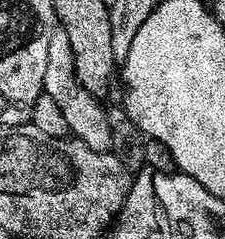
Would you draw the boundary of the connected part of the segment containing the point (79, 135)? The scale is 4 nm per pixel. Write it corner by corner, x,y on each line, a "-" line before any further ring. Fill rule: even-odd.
57,28
50,36
50,45
46,59
46,80
44,93
58,104
59,111
67,119
69,135
75,141
81,142
86,148
101,152
111,151
110,124
108,123
107,109
102,105
97,95
86,92
82,84
78,84
78,76
74,72
74,48
70,48
70,36

